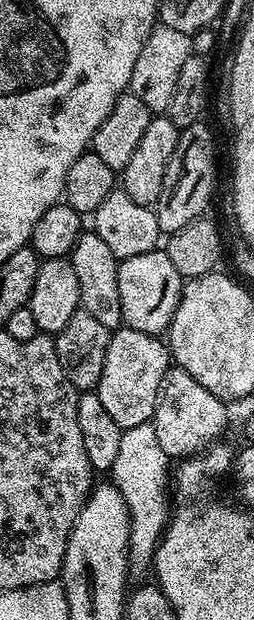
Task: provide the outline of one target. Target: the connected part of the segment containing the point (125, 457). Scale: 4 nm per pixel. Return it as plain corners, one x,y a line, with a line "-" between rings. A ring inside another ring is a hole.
150,421
123,431
121,444
117,446
117,459
109,470
109,481
119,488
129,511
131,530
127,556
130,572
143,573
146,569
148,572
155,559
155,546
167,530
173,512
173,501
169,496
169,459

